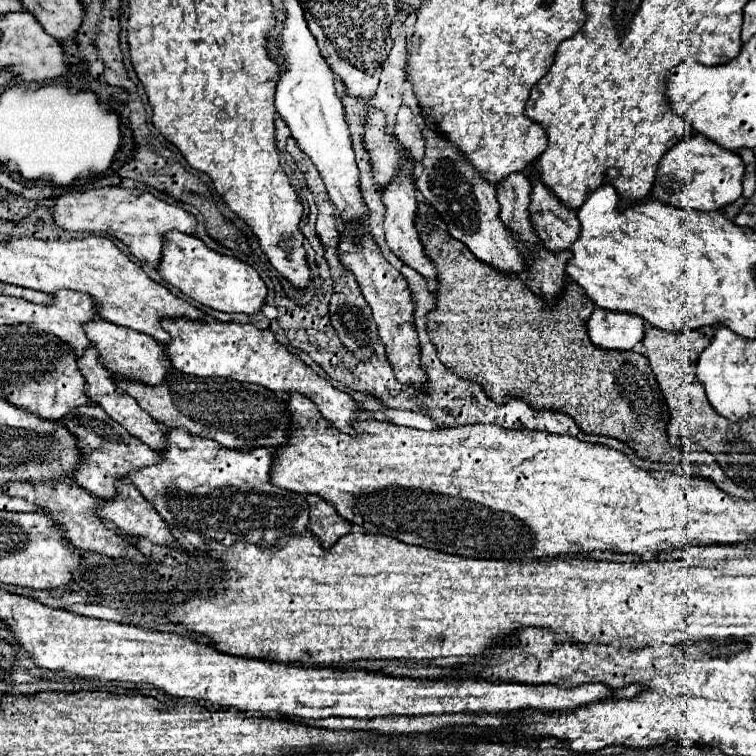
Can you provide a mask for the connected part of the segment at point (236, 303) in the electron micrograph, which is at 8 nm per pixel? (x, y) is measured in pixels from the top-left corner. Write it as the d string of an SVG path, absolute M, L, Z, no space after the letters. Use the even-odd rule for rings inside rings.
M176 230L164 234L158 274L164 282L182 290L188 298L218 312L254 314L264 304L266 292L268 292L264 280L258 276L258 272L250 264L244 264L232 256L218 254L210 250L202 240L190 234L180 234Z

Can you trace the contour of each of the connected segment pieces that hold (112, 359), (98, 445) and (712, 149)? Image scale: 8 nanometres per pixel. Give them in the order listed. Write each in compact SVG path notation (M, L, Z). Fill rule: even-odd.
M102 318L90 320L84 324L84 332L92 346L100 352L100 362L114 376L128 376L130 380L144 380L144 384L160 384L164 380L164 372L170 368L168 358L164 354L164 346L158 344L152 336L140 334L136 330L128 330L124 326L116 326Z
M78 406L68 412L60 422L72 432L72 436L78 440L80 452L84 454L78 470L70 472L68 478L72 478L78 486L98 498L112 498L116 494L114 480L124 480L130 470L146 468L160 462L158 452L154 452L146 444L140 444L140 440L136 440L134 436L128 436L128 432L124 432L120 424L108 418L100 406Z
M696 134L676 144L658 162L656 182L650 198L686 210L700 210L700 212L722 210L724 206L736 202L742 196L742 176L744 176L744 162L736 152L728 152L718 144L712 144L712 140Z

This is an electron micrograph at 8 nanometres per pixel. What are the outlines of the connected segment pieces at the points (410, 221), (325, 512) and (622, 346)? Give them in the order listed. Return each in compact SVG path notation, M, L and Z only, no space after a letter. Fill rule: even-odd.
M408 154L408 160L404 162L404 168L402 168L402 174L394 180L394 184L388 186L388 190L382 192L382 202L386 206L386 218L384 218L384 230L386 230L386 242L390 246L390 250L404 262L408 264L410 268L414 268L416 272L420 272L424 278L428 280L436 280L436 268L432 264L432 260L428 260L426 252L424 252L424 246L420 244L420 238L418 238L418 232L414 228L414 214L416 214L416 204L418 204L418 190L414 188L416 184L416 178L412 176L412 170L414 170L414 160L410 158Z
M310 494L306 496L306 502L310 506L308 530L312 530L312 534L320 538L322 548L334 546L338 538L350 532L350 524L342 516L338 516L338 512L330 504L320 500L320 496Z
M596 308L588 320L588 336L594 346L604 350L632 350L644 338L644 320Z

